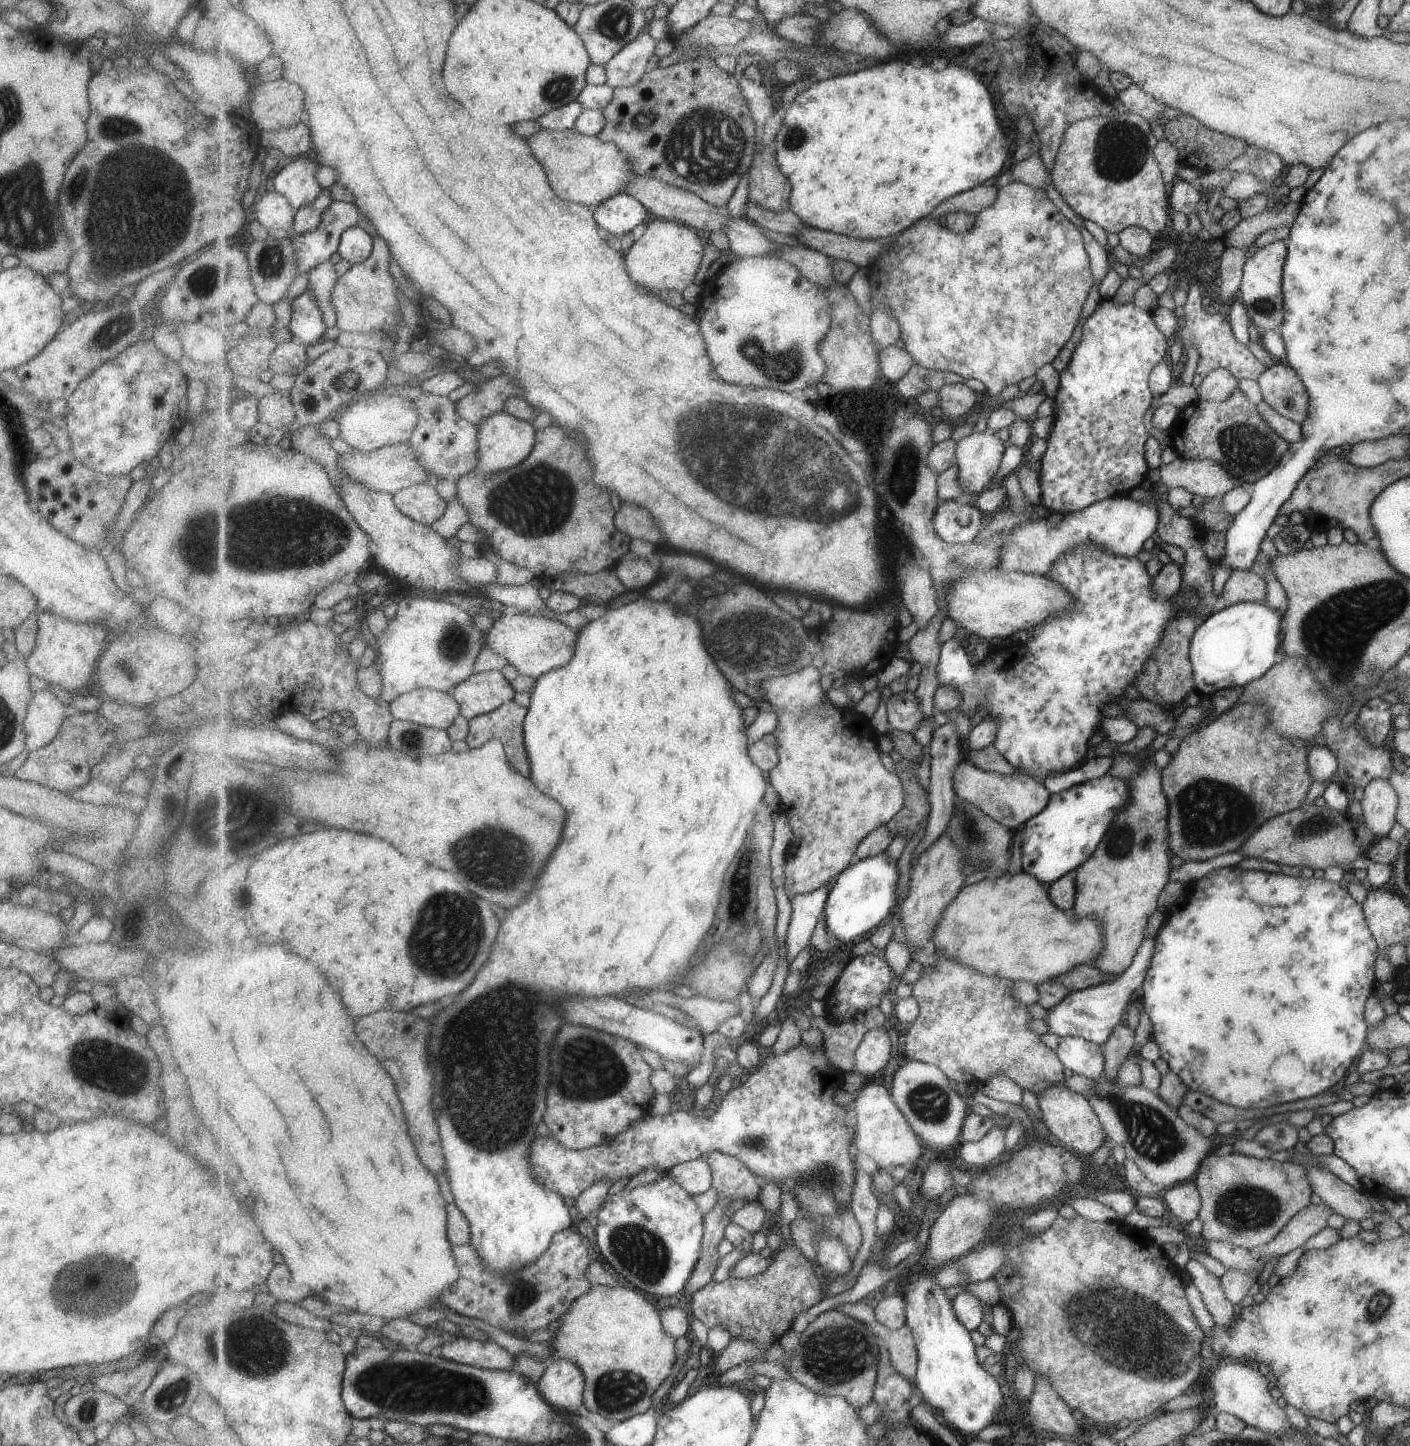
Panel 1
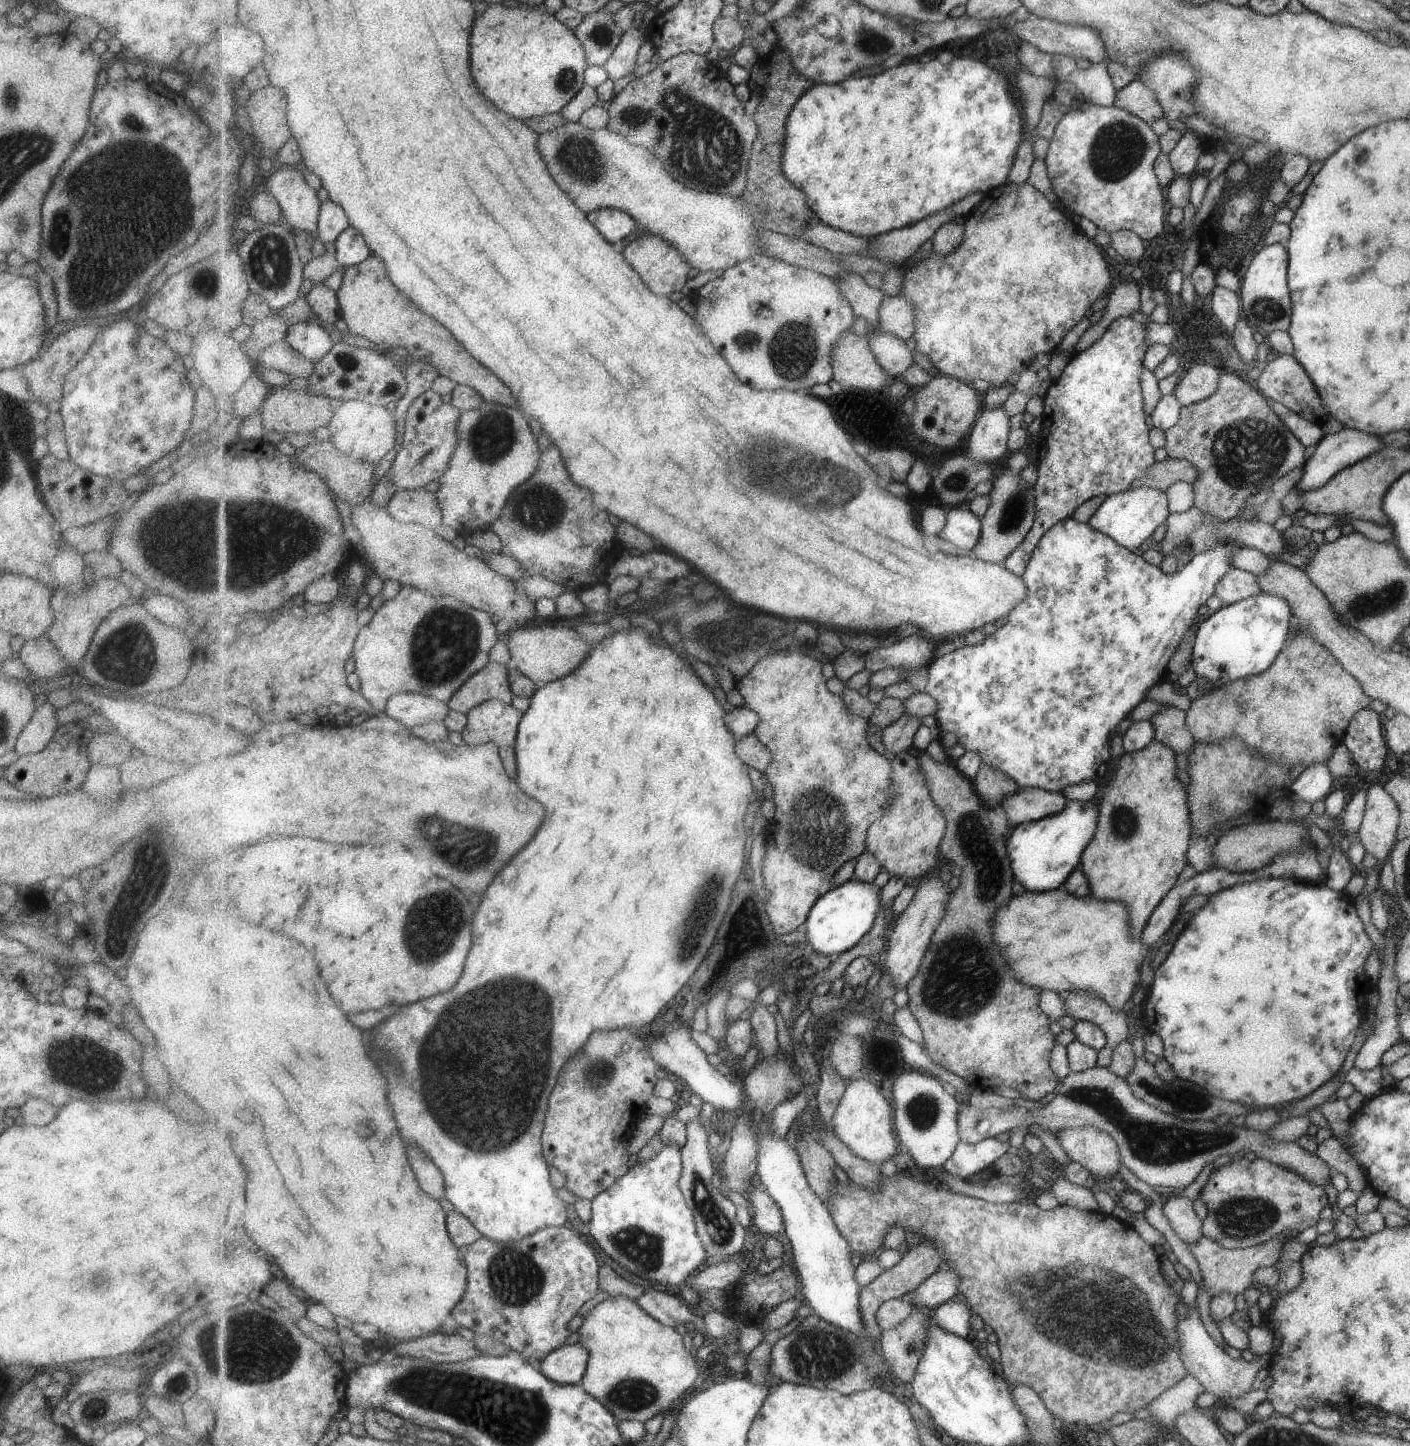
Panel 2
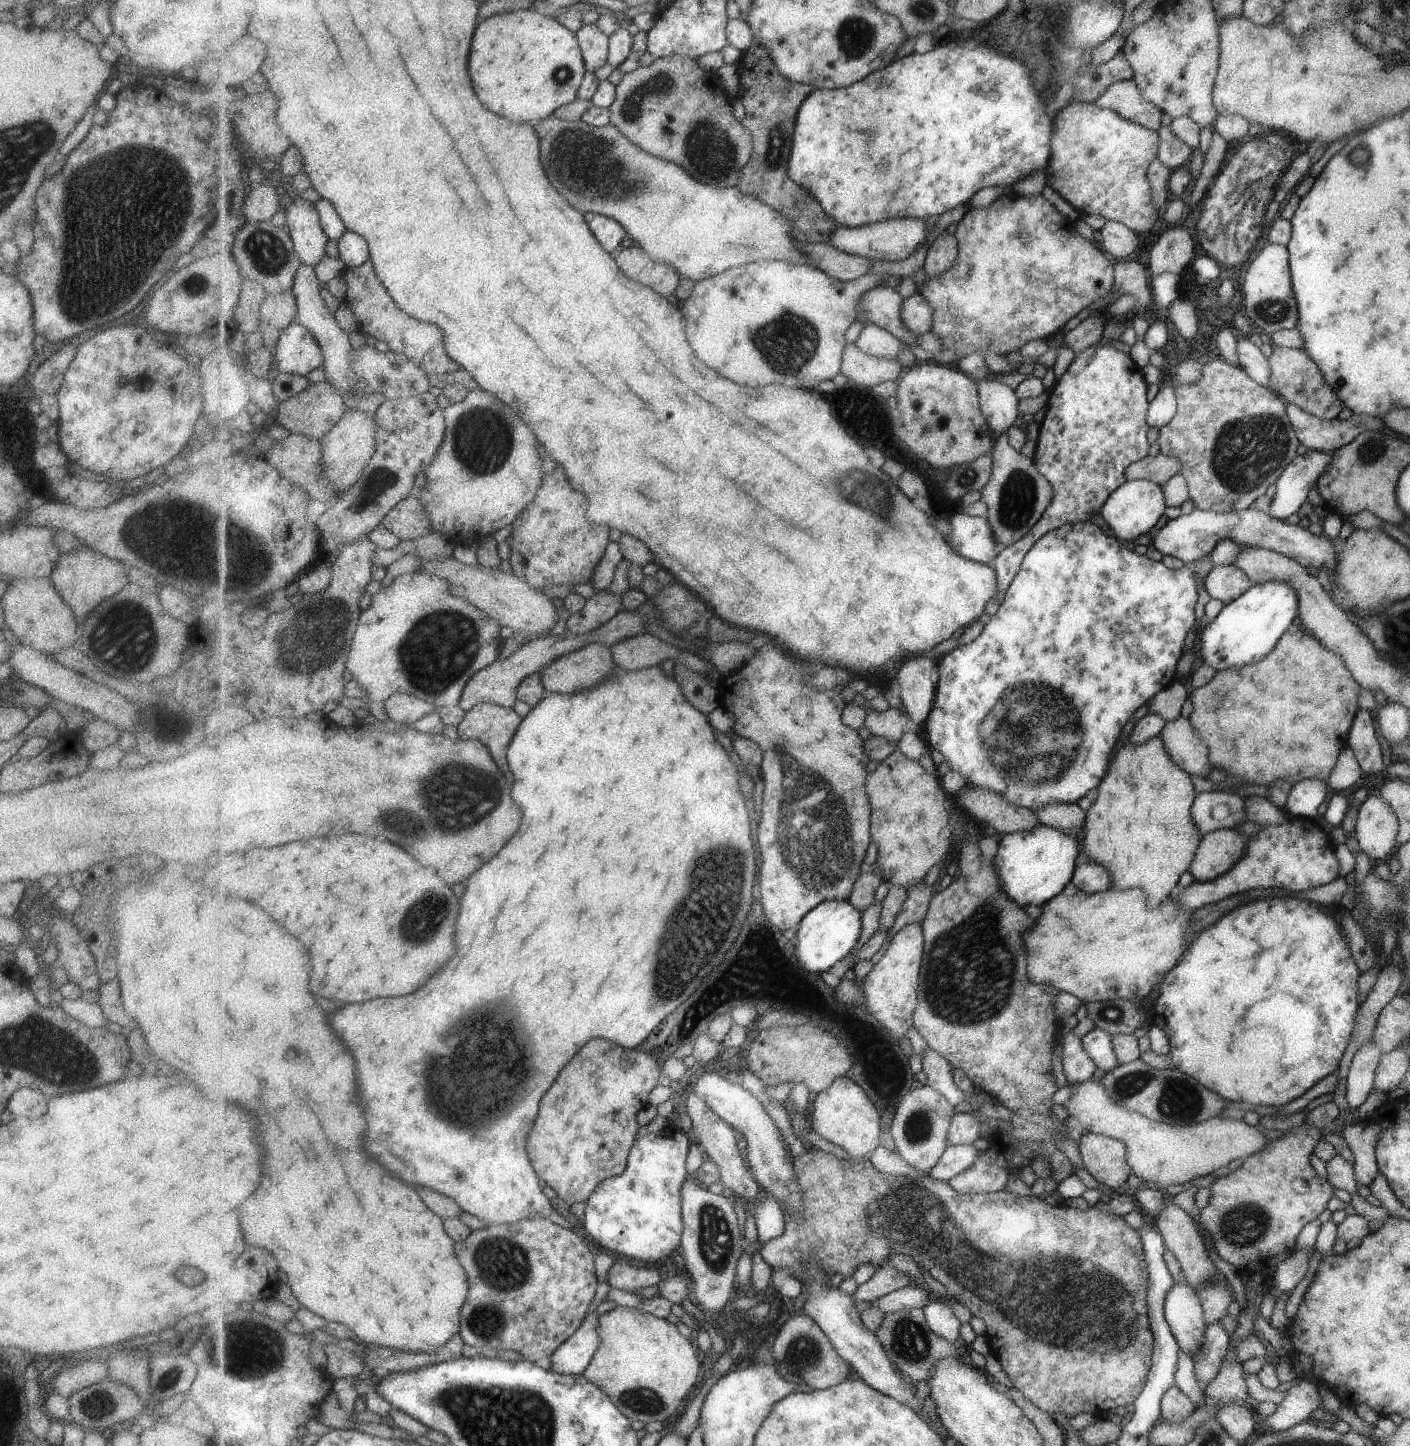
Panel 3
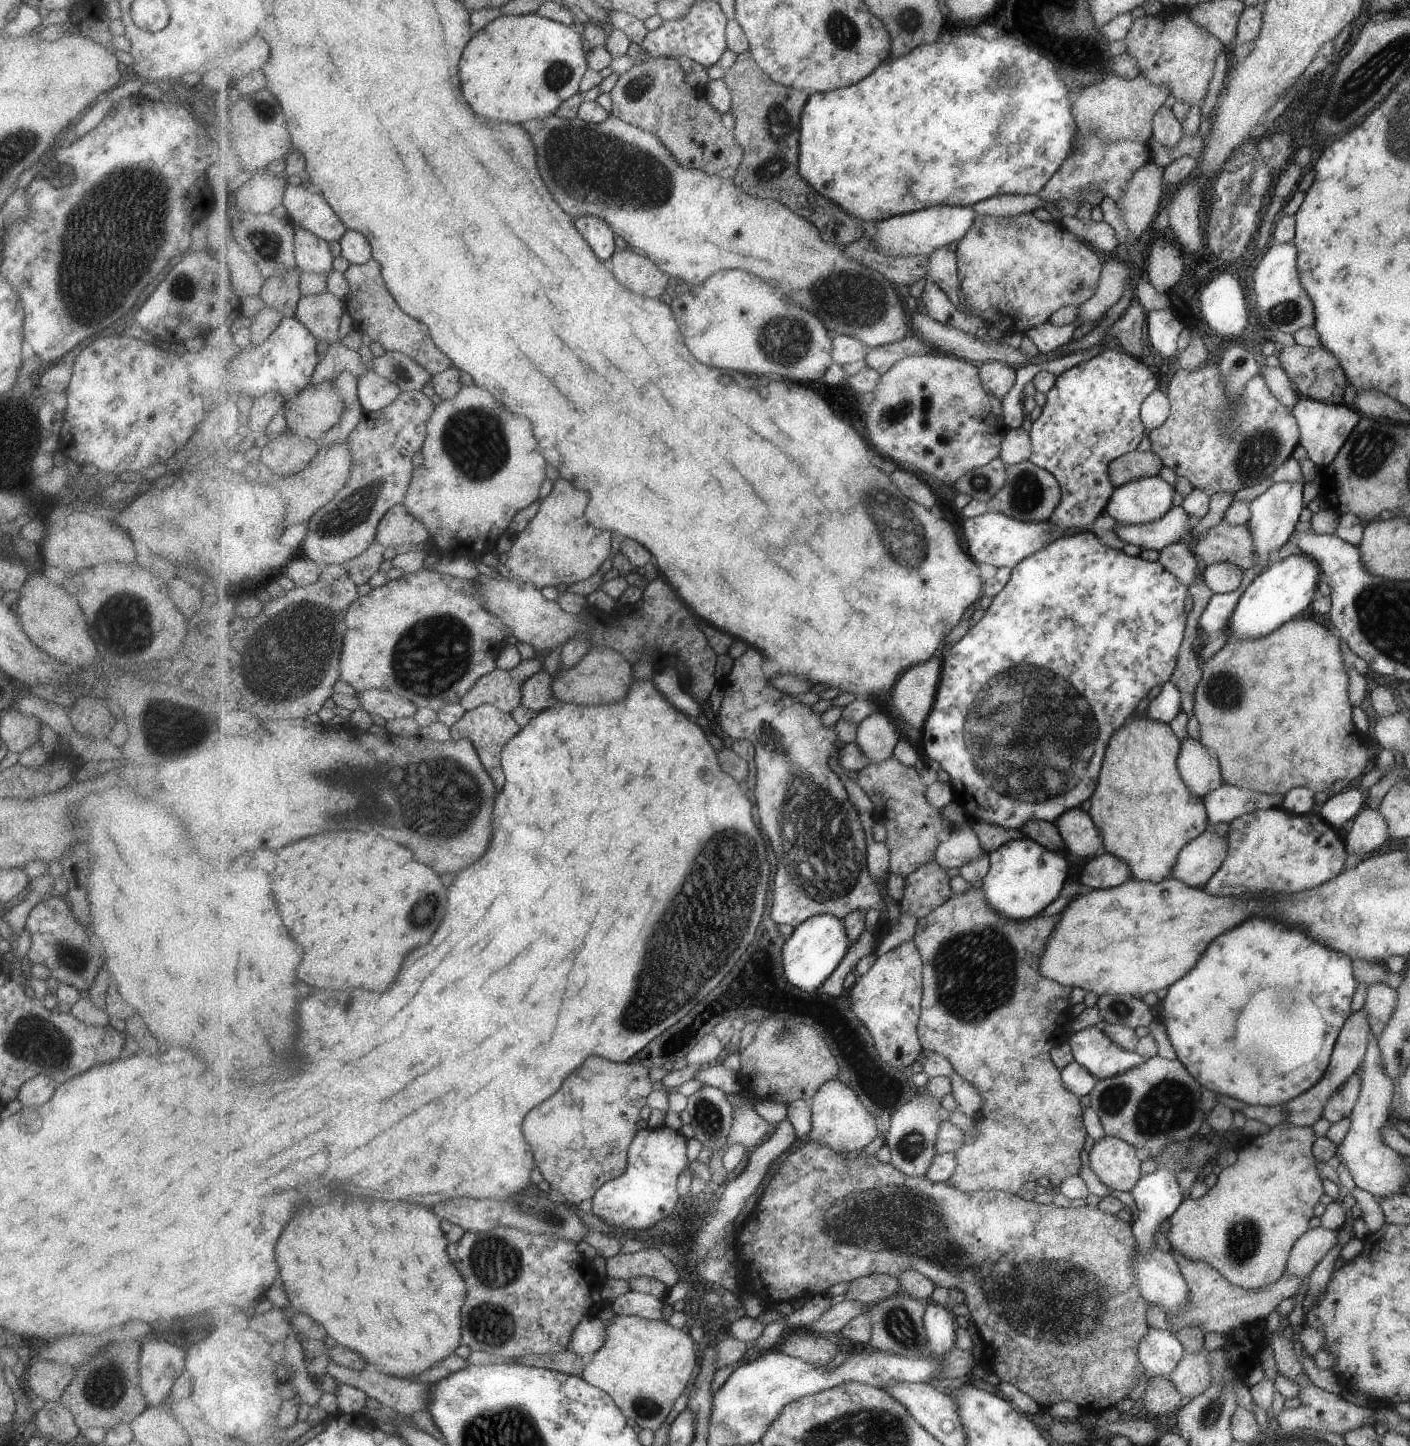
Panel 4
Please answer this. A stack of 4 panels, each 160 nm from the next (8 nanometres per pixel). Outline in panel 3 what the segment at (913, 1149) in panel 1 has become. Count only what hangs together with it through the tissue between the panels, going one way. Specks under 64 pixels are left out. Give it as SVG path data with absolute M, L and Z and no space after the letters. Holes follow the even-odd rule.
M847 1076L837 1079L816 1096L812 1122L811 1128L815 1133L840 1146L853 1159L873 1154L880 1147L881 1109L862 1086Z

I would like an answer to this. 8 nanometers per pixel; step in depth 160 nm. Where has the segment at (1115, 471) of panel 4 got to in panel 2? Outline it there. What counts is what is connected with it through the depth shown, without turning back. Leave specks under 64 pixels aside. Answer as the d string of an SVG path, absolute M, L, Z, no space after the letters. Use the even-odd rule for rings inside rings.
M1167 458L1153 464L1152 468L1149 468L1143 476L1134 479L1130 486L1132 488L1147 486L1165 493L1165 490L1172 484L1181 481L1191 485L1199 476L1199 470L1193 464L1189 464L1187 460Z

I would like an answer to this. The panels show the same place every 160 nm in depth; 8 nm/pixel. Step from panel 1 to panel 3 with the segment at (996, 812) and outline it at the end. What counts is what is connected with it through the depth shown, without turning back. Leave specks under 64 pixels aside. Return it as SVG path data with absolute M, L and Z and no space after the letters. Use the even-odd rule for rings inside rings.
M1053 803L1039 807L1033 813L1041 825L1074 835L1081 834L1084 811L1075 803Z

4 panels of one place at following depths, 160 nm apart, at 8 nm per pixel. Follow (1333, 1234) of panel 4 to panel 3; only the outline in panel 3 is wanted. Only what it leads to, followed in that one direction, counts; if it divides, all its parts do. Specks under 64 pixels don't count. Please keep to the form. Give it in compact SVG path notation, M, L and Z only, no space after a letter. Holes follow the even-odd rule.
M1296 1250L1281 1260L1274 1270L1270 1286L1280 1291L1293 1290L1305 1274L1310 1250Z

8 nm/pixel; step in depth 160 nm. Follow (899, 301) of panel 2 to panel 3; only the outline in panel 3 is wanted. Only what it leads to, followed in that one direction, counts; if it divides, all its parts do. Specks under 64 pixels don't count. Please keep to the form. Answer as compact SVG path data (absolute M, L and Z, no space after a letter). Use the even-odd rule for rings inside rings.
M915 292L904 300L900 317L916 335L925 334L933 328L934 310L921 293Z

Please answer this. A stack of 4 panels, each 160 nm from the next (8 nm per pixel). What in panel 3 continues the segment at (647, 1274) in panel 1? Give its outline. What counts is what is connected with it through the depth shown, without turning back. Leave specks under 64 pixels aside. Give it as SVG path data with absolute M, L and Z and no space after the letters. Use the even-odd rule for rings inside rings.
M667 1124L659 1133L650 1133L636 1140L628 1160L628 1167L622 1175L617 1175L597 1187L586 1202L581 1230L585 1230L592 1238L605 1248L623 1254L630 1259L659 1266L671 1254L680 1254L682 1237L686 1227L682 1213L682 1188L687 1174L687 1154L689 1140L682 1131Z

